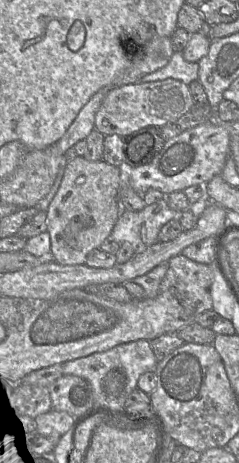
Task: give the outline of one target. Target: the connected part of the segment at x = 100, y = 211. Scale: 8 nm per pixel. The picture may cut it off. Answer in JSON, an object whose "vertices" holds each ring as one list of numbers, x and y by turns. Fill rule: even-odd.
{"vertices":[[76,156,64,169,60,187,51,200,47,214,53,260,61,265,85,264,87,255,110,235,122,211,119,200,121,169,103,159,88,161]]}

